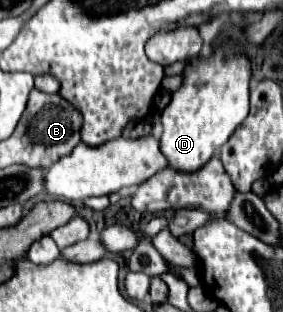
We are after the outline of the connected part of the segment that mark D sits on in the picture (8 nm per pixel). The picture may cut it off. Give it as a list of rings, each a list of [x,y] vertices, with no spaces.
[[[225,43],[209,59],[197,57],[185,67],[185,81],[161,113],[161,151],[171,169],[179,173],[199,171],[249,115],[249,61],[235,55],[237,45]]]

